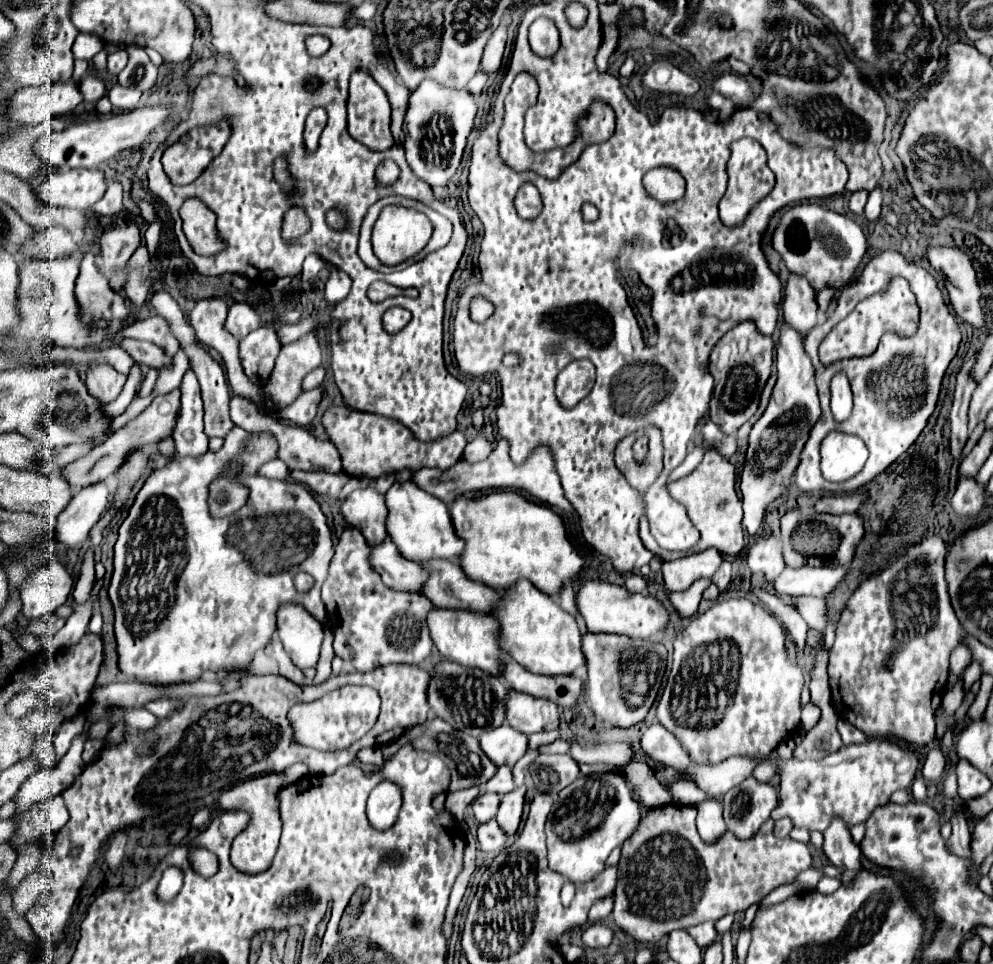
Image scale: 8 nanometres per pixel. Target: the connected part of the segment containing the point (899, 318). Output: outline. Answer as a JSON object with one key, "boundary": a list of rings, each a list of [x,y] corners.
{"boundary":[[[896,277],[889,284],[886,292],[880,296],[870,296],[856,304],[856,308],[848,314],[846,320],[836,324],[832,332],[824,338],[820,344],[820,362],[832,364],[844,358],[854,356],[870,356],[882,334],[896,332],[902,336],[910,336],[916,332],[916,324],[919,324],[920,311],[916,304],[916,297],[911,292],[909,283],[902,277]]]}

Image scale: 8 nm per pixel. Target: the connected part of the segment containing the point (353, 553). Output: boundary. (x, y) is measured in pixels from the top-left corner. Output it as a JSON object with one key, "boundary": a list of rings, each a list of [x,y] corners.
{"boundary":[[[346,528],[336,544],[334,558],[330,562],[330,572],[326,582],[322,584],[322,600],[328,610],[328,618],[334,630],[334,650],[336,656],[350,662],[358,672],[370,672],[380,666],[388,666],[394,662],[420,664],[432,652],[432,640],[428,638],[428,628],[424,624],[424,616],[432,608],[430,600],[416,592],[402,592],[388,588],[376,572],[372,572],[368,564],[370,546],[364,540],[358,528]]]}

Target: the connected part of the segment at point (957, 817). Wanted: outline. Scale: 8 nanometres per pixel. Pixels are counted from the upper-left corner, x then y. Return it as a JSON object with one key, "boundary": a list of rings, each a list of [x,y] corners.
{"boundary":[[[956,812],[952,818],[952,836],[946,842],[946,848],[950,854],[964,858],[964,860],[972,860],[972,852],[970,852],[970,832],[968,832],[968,824],[966,824],[966,816],[964,812]]]}

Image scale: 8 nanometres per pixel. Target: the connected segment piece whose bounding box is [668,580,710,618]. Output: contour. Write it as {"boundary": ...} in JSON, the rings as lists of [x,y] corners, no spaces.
{"boundary":[[[696,580],[690,588],[682,592],[672,592],[668,596],[674,610],[680,614],[680,618],[692,618],[698,612],[698,604],[702,600],[702,590],[710,584],[710,580]]]}

